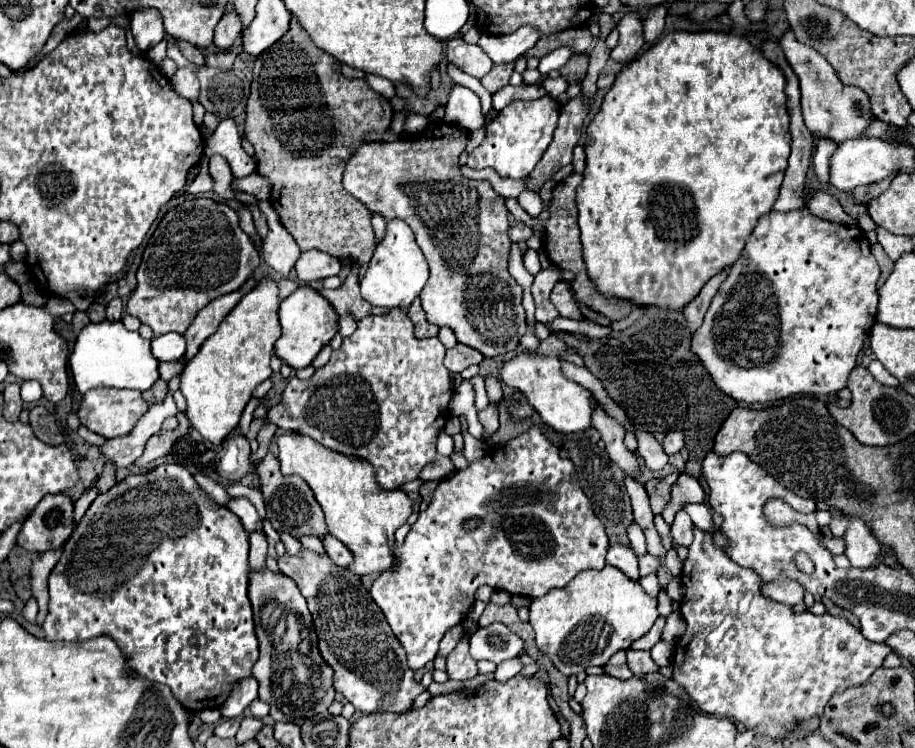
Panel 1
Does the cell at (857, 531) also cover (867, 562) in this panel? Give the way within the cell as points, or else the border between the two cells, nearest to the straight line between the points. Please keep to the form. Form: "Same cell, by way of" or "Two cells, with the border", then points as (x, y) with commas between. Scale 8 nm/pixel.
Same cell, by way of (859, 546)

